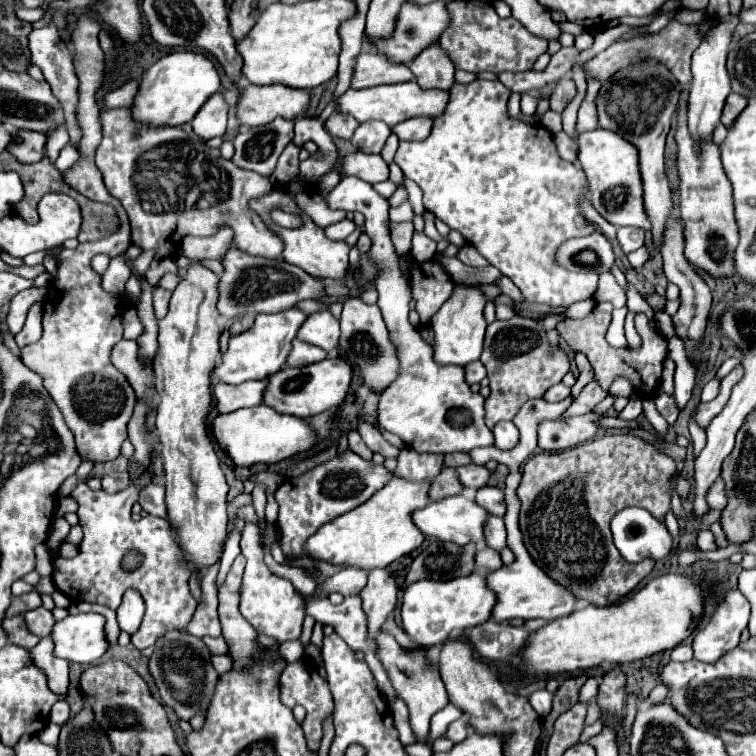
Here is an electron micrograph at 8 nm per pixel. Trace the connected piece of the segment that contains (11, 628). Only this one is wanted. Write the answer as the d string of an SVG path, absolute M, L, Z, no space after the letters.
M15 616L15 618L5 618L3 628L5 628L5 632L7 632L9 642L13 642L13 644L17 644L17 646L23 646L23 648L33 648L33 646L39 642L39 638L35 638L33 634L29 634L29 632L25 630L21 616Z

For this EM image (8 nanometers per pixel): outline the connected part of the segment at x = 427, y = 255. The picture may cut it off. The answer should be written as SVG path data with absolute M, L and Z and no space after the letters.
M413 232L413 256L415 260L431 260L437 252L437 242L425 232Z

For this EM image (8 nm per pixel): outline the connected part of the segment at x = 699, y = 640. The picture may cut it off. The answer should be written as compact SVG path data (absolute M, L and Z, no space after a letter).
M725 590L705 628L693 636L695 658L715 662L739 644L739 636L749 622L749 602L739 590Z

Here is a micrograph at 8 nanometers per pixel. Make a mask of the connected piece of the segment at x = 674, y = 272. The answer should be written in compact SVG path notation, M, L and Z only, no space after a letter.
M673 194L673 202L675 202L675 210L673 210L673 222L667 226L667 232L663 236L663 248L661 248L661 254L663 254L663 274L667 276L669 282L677 284L681 294L681 306L677 310L677 314L671 316L673 320L673 326L675 326L675 334L681 338L681 340L701 340L703 338L703 332L705 332L705 324L707 324L707 314L709 314L709 308L711 308L711 290L709 286L695 274L693 266L687 262L687 258L683 256L683 222L679 218L679 210L677 210L677 194Z

